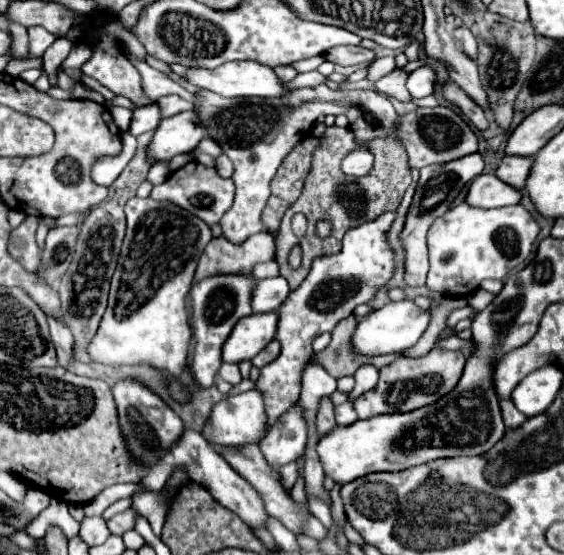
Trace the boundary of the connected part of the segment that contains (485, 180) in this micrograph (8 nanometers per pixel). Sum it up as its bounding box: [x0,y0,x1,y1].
[467,175,523,209]

